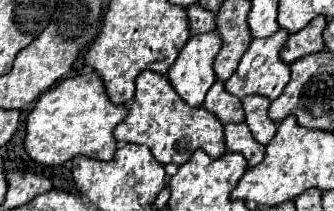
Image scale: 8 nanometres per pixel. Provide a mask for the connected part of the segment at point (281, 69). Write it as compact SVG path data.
M277 29L271 37L253 39L249 49L241 57L241 63L239 63L237 71L229 77L229 81L225 81L225 89L231 91L233 95L237 95L239 99L243 99L245 95L253 95L253 93L265 95L271 101L277 99L281 95L281 91L285 89L285 83L289 83L289 79L291 79L291 67L279 55L287 37L289 37L289 33L285 29Z

